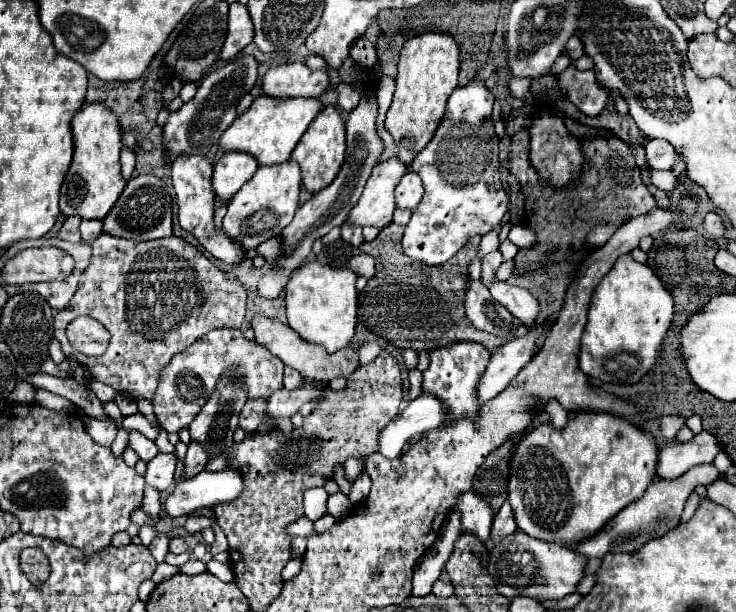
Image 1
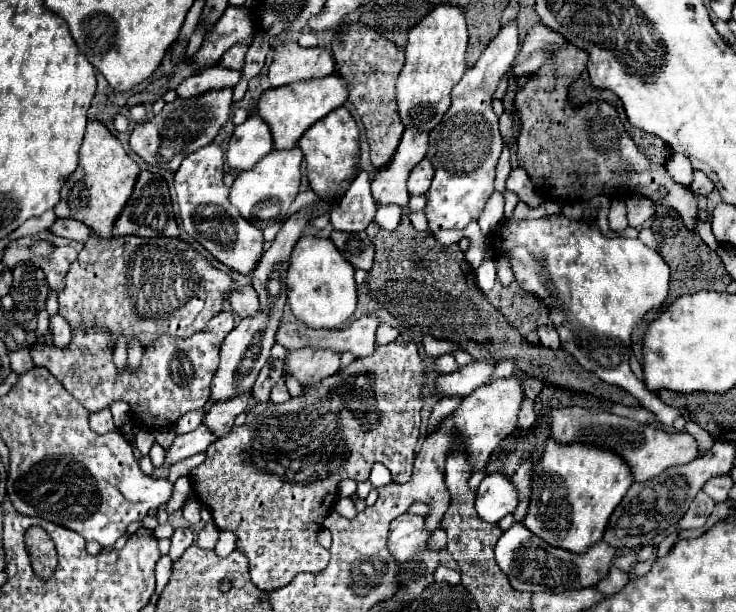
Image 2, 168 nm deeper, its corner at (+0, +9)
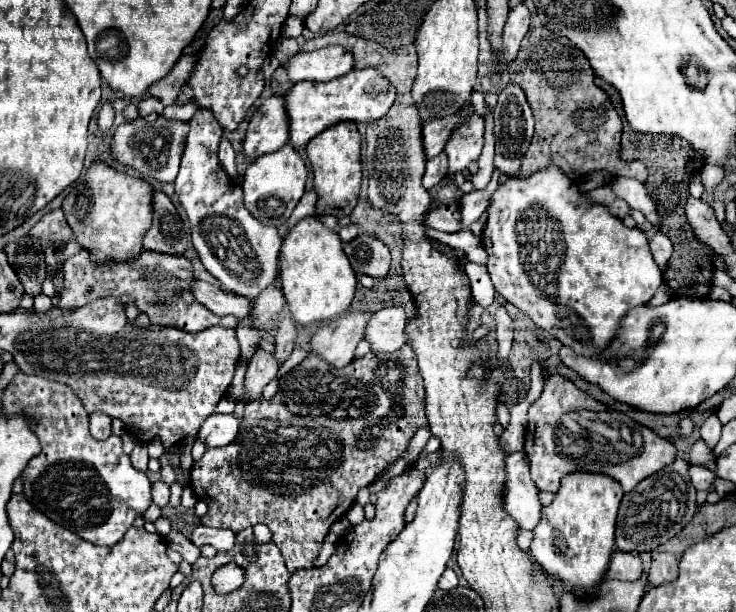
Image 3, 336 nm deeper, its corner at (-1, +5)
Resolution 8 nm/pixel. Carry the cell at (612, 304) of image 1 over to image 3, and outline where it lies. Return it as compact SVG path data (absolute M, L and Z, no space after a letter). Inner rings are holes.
M550 164L528 178L508 178L498 186L488 206L482 244L488 252L488 272L498 294L526 312L536 326L544 328L564 346L570 346L576 354L592 356L608 348L620 318L628 310L648 302L662 284L660 268L654 266L644 232L640 232L638 226L624 226L622 220L610 214L608 206L592 202L556 164Z

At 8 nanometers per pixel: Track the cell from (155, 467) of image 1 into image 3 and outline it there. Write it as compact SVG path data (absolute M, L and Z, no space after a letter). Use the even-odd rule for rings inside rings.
M212 414L210 418L204 420L198 438L202 438L208 448L220 448L230 444L230 440L234 440L238 428L240 422L234 414Z

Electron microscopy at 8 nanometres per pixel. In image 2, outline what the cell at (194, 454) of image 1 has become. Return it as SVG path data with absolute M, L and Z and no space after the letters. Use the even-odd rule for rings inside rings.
M243 394L241 398L233 398L225 404L215 404L209 408L209 412L203 418L203 426L207 426L217 438L223 438L233 428L233 420L237 414L245 412L249 406L249 394Z

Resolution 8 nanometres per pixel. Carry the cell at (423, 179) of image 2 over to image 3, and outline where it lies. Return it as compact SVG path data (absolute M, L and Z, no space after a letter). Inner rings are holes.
M446 152L438 154L436 158L430 158L428 164L426 164L426 174L424 174L424 188L426 190L432 190L434 186L438 186L448 174L448 158L446 158Z

